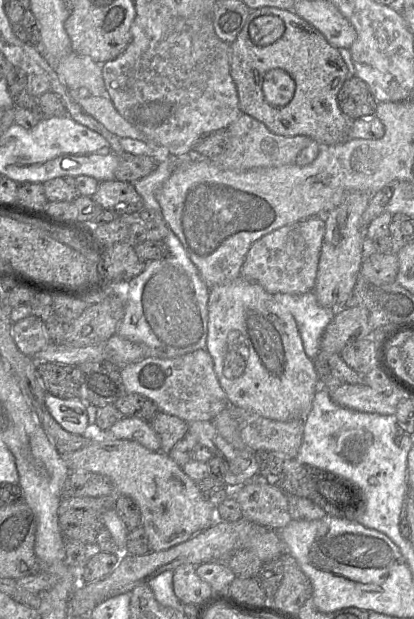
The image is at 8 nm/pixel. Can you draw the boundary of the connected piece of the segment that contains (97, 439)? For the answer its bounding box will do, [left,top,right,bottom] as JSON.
[63,435,218,552]

